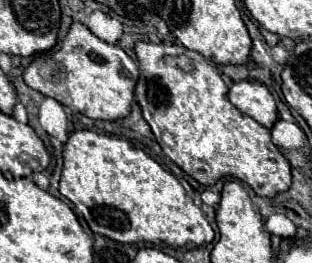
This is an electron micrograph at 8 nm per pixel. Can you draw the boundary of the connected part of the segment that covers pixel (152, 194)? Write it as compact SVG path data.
M74 131L70 133L64 151L64 171L60 179L60 193L76 207L76 211L86 219L88 227L104 237L120 243L148 243L155 246L192 247L210 243L214 239L214 229L210 227L204 211L194 205L186 195L184 187L174 175L164 171L150 155L140 147L132 145L128 139L115 135L104 135L96 131Z

